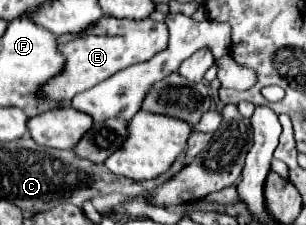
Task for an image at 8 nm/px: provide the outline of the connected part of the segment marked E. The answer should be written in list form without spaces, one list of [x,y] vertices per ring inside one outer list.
[[[113,16],[101,18],[99,26],[81,36],[59,36],[59,50],[65,54],[67,64],[65,70],[55,76],[49,84],[45,84],[45,96],[57,100],[71,100],[75,94],[93,88],[95,84],[107,80],[115,72],[133,66],[137,62],[145,62],[153,58],[157,52],[165,50],[169,40],[169,30],[165,22],[147,20],[117,20]]]

